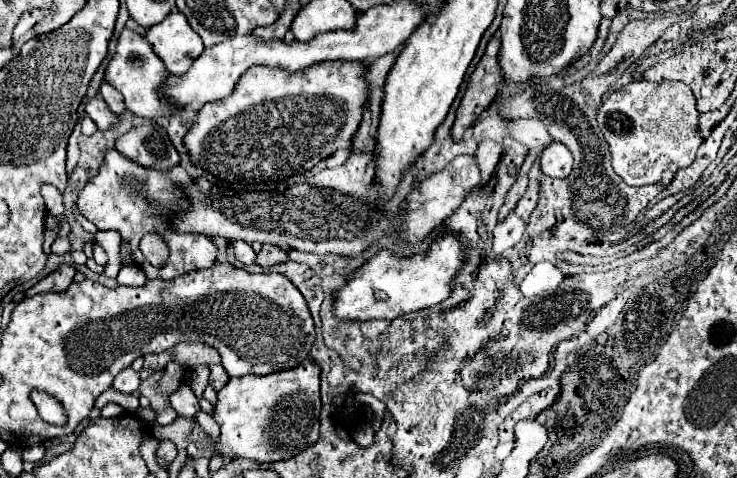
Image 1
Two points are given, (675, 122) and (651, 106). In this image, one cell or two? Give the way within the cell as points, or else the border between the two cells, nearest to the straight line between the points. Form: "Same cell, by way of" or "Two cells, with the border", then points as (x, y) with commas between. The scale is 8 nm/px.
Same cell, by way of (668, 123)

